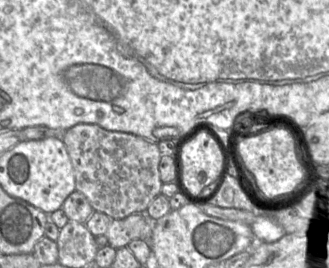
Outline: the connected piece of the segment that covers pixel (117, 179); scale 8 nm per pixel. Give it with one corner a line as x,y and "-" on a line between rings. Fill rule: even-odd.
79,123
67,129
62,140
73,166
75,190
87,198
95,212
102,212
113,220
145,213
153,199
161,194
159,162
162,155
158,143
91,123

